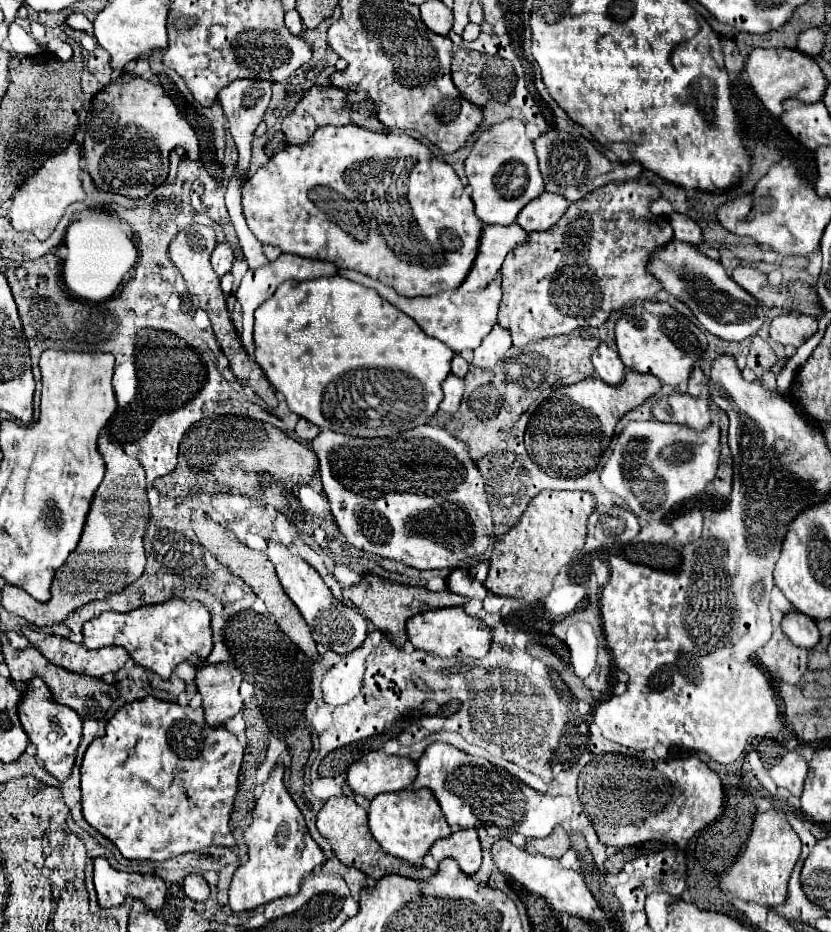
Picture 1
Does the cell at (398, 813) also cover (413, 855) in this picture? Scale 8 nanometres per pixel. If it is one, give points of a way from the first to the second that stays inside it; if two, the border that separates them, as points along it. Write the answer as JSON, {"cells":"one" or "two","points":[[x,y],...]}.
{"cells":"one","points":[[402,837],[412,847]]}

